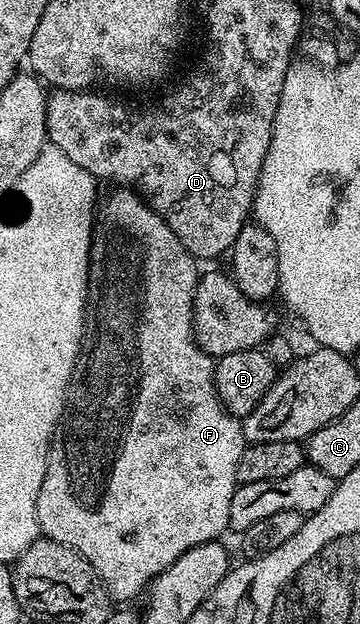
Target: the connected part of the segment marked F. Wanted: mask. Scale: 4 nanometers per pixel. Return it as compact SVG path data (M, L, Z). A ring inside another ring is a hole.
M115 188L107 199L100 201L97 206L97 217L93 222L93 233L91 236L91 267L87 273L87 313L83 319L83 344L79 347L79 358L75 361L75 367L71 373L71 379L67 385L67 397L63 399L63 416L59 419L59 424L55 428L55 435L51 437L51 446L47 449L47 467L45 468L45 480L41 480L41 492L37 492L37 524L39 525L42 537L51 538L57 544L65 544L69 548L73 548L73 552L77 552L87 563L95 570L95 575L102 582L103 587L111 595L112 599L119 598L135 598L144 593L147 587L151 585L152 580L161 572L165 572L165 568L169 568L169 564L173 564L173 560L177 560L185 552L189 552L189 548L197 548L206 542L213 542L222 539L223 533L229 530L229 504L233 504L233 496L235 495L237 476L237 460L241 460L241 452L245 445L243 436L243 424L240 419L231 415L228 410L223 409L223 402L219 399L219 393L215 390L215 362L211 355L206 354L204 350L195 343L195 327L191 325L191 313L193 312L193 300L195 299L195 289L199 283L200 267L197 265L197 259L190 254L185 248L185 244L181 244L181 240L173 232L173 228L169 228L166 220L150 204L145 201L134 189L131 188Z

